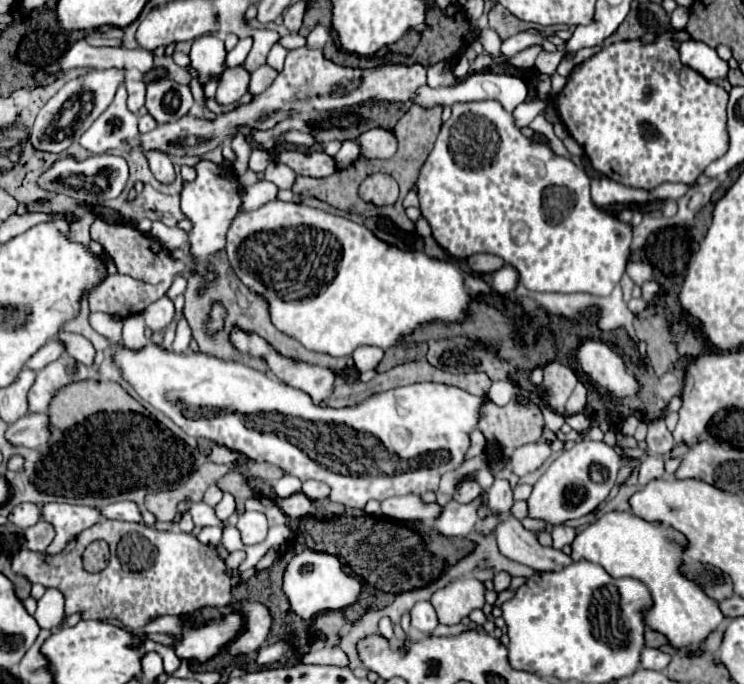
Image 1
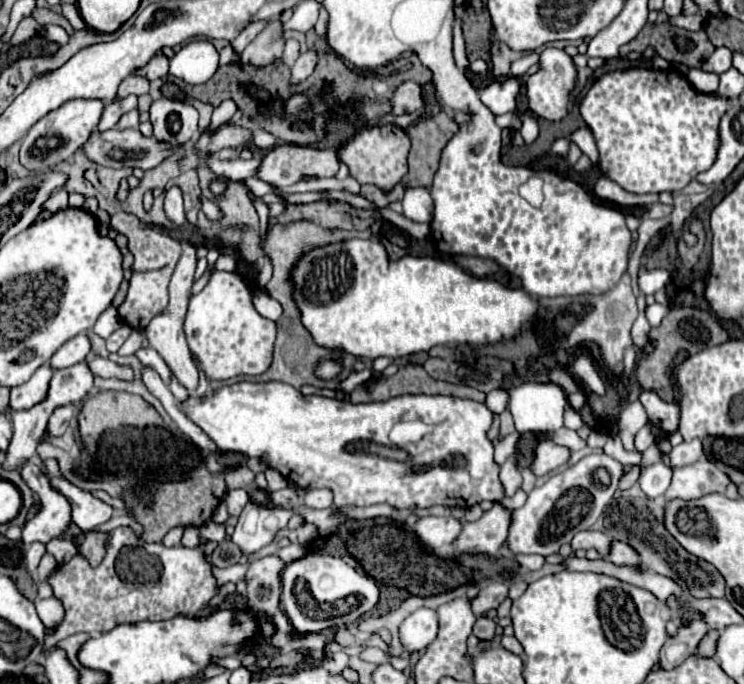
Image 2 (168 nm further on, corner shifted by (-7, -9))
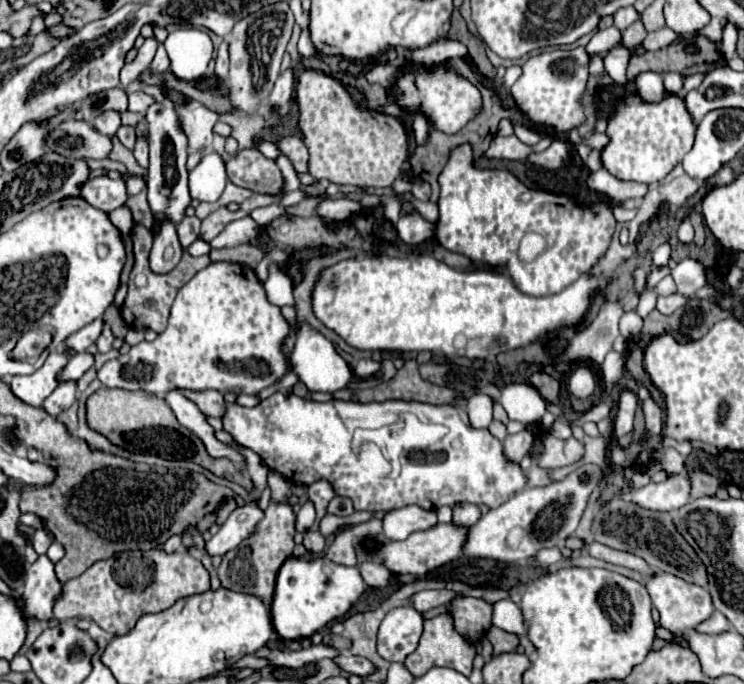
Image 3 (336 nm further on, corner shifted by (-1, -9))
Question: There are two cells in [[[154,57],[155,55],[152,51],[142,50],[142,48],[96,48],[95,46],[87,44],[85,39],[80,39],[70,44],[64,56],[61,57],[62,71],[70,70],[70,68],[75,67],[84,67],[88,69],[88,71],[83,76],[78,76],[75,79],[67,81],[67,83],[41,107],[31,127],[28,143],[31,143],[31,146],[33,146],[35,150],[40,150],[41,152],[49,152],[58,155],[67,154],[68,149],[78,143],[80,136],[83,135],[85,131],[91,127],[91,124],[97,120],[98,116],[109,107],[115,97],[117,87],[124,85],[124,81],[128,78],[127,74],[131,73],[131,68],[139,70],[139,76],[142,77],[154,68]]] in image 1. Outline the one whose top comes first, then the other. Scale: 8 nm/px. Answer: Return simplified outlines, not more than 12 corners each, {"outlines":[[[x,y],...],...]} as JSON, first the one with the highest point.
{"outlines":[[[70,44],[62,71],[154,68],[154,53],[142,48]],[[123,69],[67,81],[39,110],[28,143],[67,154],[109,107]]]}

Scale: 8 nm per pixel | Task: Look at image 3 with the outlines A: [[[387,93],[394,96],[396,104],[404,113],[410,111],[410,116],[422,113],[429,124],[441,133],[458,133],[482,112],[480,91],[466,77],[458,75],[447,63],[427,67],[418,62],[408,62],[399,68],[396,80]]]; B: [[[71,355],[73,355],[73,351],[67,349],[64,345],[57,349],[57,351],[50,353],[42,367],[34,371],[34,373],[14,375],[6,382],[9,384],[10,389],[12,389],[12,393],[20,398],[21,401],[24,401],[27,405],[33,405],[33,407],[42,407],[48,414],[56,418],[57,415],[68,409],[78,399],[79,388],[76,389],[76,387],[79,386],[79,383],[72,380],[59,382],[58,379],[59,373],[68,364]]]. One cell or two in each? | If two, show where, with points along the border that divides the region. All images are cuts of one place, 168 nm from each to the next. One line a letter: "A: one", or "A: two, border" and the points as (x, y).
A: one
B: two, border (59, 382), (42, 402), (42, 406)

